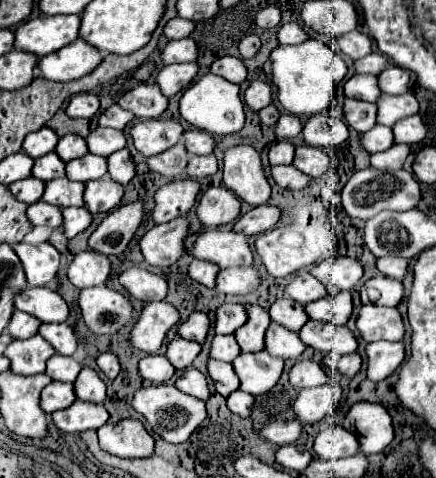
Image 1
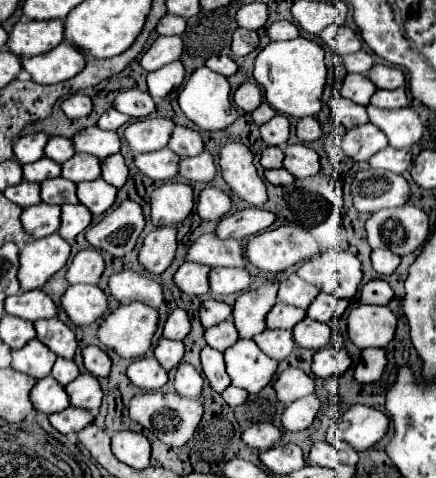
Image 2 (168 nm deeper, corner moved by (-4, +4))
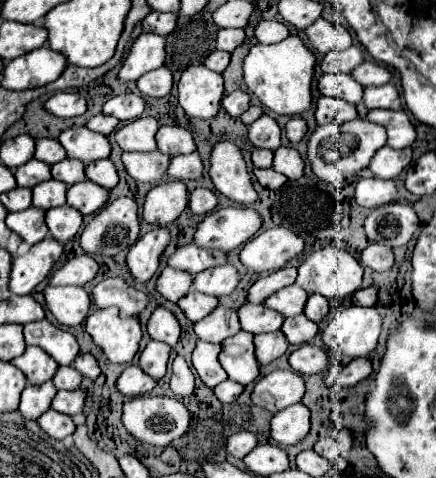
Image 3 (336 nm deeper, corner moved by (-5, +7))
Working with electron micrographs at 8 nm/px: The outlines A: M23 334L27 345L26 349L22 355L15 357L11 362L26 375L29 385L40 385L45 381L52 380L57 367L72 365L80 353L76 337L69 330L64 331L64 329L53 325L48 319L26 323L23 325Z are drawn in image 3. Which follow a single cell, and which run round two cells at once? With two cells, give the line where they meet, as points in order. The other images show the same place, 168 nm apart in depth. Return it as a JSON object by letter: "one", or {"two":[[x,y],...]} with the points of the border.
{"A":{"two":[[27,346],[29,344],[39,346],[55,360],[58,366]]}}

